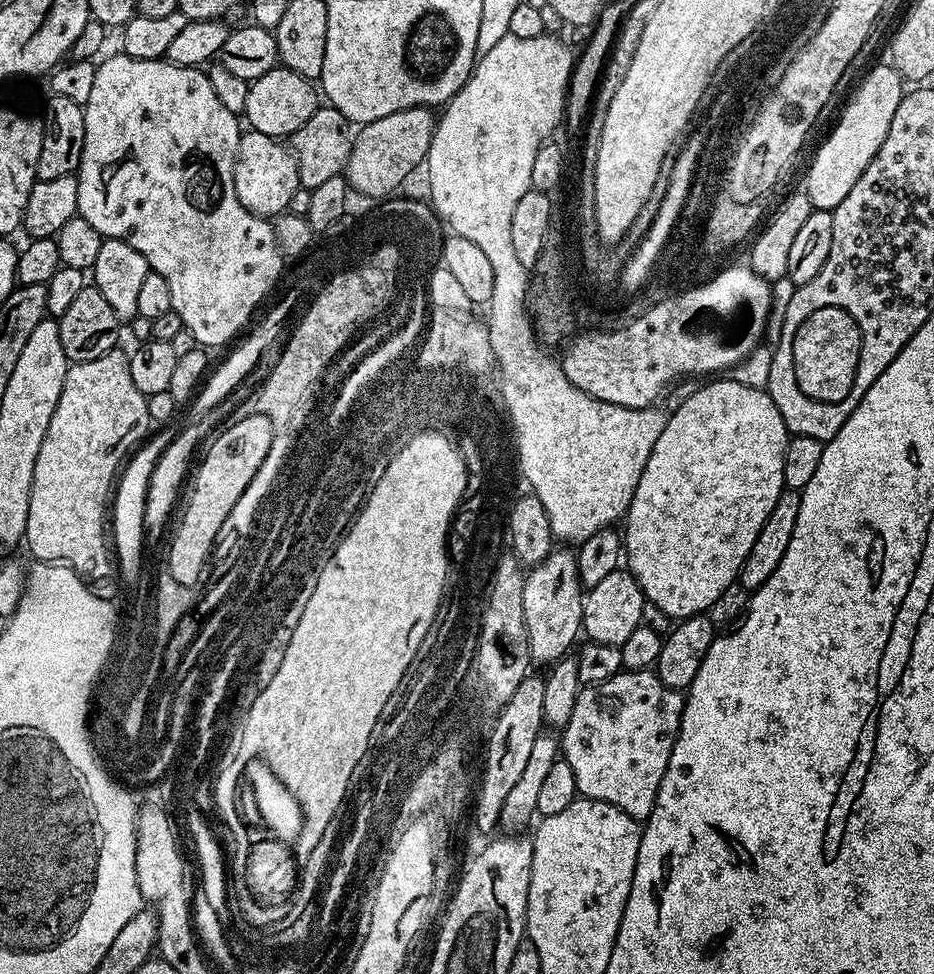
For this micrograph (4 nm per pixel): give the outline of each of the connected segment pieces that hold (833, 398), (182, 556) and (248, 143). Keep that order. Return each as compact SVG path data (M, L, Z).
M818 306L806 314L794 328L792 338L788 340L792 378L802 396L812 400L812 404L822 406L842 406L856 382L862 366L864 350L864 332L860 320L846 312L842 306Z
M263 414L242 416L234 426L230 426L207 445L203 453L204 461L202 456L194 472L192 493L188 496L184 517L181 518L177 528L175 525L172 542L166 549L166 557L168 556L166 570L173 576L175 582L186 587L201 583L202 566L209 563L214 538L218 538L218 530L222 530L222 522L226 522L230 510L234 510L234 502L242 498L242 490L250 486L250 478L254 478L262 462L266 462L266 454L271 445L272 421Z
M245 131L240 137L240 149L236 155L234 166L234 194L238 194L238 202L246 206L255 216L275 218L285 211L294 198L294 190L298 190L298 166L291 151L284 148L275 136L267 136L261 132Z

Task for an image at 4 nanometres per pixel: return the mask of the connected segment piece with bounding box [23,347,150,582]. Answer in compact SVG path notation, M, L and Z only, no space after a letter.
M119 347L111 348L98 358L81 364L73 363L69 367L62 386L62 398L58 398L46 438L42 438L42 450L38 450L38 462L34 462L30 514L26 518L23 535L26 544L28 540L33 561L64 564L88 582L104 580L111 568L113 571L113 561L108 561L110 540L106 535L106 509L110 504L110 493L126 457L150 432L148 398L142 395L138 386L134 386L134 378L130 378L129 353L120 351Z

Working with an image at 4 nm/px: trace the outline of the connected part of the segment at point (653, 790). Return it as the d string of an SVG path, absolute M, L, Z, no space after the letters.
M625 670L601 684L581 687L574 714L562 728L562 759L574 770L577 793L586 800L610 802L635 820L647 820L674 750L684 697L683 691L661 684L652 670Z

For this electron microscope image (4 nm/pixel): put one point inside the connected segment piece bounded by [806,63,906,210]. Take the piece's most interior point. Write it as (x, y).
(863, 126)

